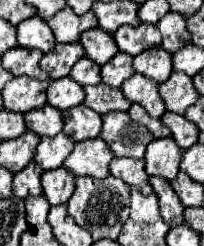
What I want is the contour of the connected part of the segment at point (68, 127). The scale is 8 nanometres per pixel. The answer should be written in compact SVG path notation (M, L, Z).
M86 105L66 109L64 113L64 133L74 141L88 141L100 135L102 119L96 111Z

